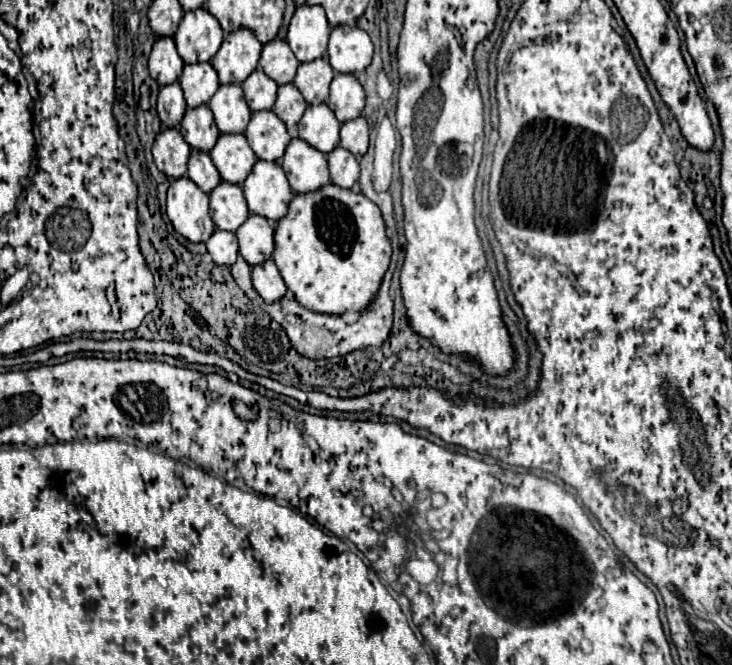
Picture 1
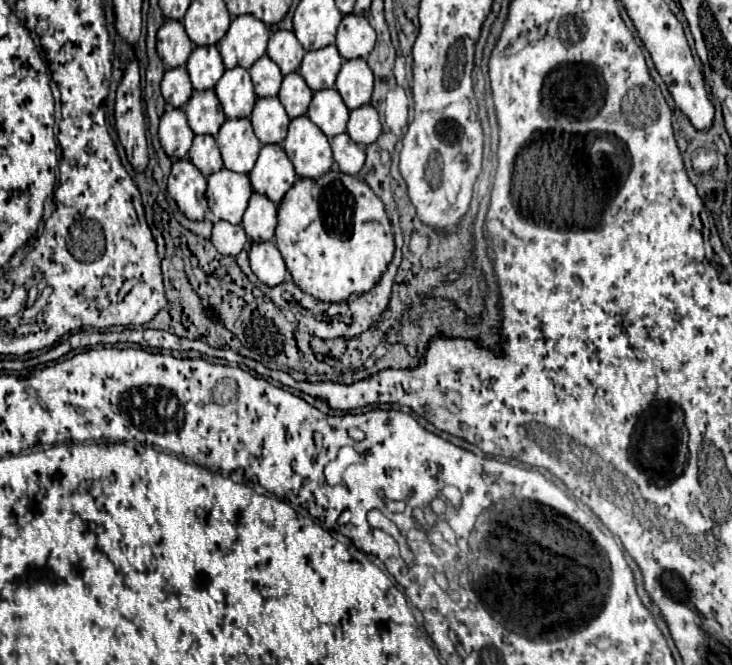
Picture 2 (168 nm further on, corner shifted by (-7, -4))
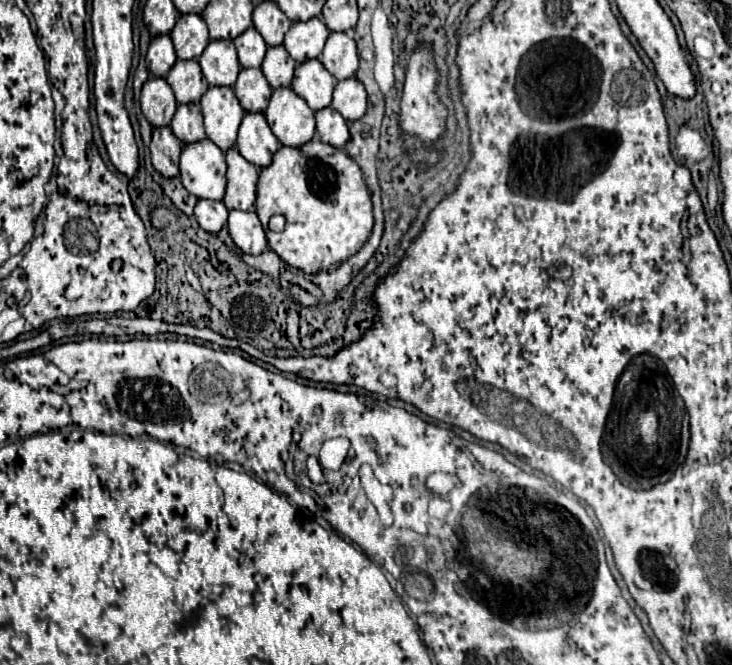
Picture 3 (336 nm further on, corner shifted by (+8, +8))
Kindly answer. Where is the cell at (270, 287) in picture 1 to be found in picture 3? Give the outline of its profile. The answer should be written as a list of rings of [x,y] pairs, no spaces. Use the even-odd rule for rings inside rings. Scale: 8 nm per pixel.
[[[229,210],[227,228],[233,242],[245,254],[261,254],[267,248],[267,238],[255,210]]]

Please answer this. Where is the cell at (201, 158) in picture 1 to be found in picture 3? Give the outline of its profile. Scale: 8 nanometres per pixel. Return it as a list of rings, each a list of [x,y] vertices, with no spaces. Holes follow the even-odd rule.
[[[179,104],[171,120],[171,130],[185,144],[203,140],[205,128],[203,128],[203,116],[199,110],[199,104]]]

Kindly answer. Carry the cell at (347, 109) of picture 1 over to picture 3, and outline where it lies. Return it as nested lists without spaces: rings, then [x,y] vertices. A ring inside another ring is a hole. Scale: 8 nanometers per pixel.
[[[331,32],[319,60],[337,80],[351,78],[355,76],[359,62],[357,44],[347,32]]]

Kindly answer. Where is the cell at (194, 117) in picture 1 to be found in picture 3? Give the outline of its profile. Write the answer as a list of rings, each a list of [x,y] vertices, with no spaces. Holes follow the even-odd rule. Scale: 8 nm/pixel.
[[[177,60],[175,66],[169,70],[167,82],[171,84],[179,104],[197,104],[209,88],[197,60]]]

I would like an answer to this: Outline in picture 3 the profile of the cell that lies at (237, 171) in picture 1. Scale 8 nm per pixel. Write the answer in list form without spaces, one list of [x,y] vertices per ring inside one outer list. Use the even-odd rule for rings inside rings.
[[[211,86],[201,98],[201,114],[205,118],[205,132],[209,140],[213,140],[221,150],[235,146],[237,128],[245,110],[241,108],[233,88]]]

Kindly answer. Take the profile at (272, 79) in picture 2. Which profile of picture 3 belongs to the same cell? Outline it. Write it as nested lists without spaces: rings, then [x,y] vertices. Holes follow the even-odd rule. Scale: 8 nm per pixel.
[[[247,28],[241,36],[237,36],[235,48],[237,48],[239,62],[243,68],[259,68],[265,58],[267,44],[255,28]]]

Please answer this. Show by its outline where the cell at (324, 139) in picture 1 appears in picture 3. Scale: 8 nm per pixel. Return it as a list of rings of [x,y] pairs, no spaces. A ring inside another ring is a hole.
[[[313,58],[297,64],[291,88],[305,98],[311,110],[321,110],[331,104],[335,84],[337,80],[333,80],[333,74],[329,74],[329,70]]]

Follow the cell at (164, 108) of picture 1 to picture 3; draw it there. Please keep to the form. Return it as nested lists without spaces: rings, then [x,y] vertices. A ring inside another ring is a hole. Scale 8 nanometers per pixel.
[[[169,34],[153,36],[147,52],[147,68],[153,72],[153,76],[165,76],[175,64],[175,60],[177,56],[173,42],[169,40]]]

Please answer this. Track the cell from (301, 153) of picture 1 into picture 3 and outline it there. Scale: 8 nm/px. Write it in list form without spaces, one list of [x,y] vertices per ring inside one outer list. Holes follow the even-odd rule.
[[[289,86],[273,90],[265,116],[283,146],[299,148],[315,136],[315,112]]]

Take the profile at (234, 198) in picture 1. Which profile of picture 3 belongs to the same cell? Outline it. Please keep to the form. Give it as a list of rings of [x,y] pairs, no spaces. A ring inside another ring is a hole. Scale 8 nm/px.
[[[209,138],[193,144],[183,144],[179,156],[181,182],[197,198],[223,200],[225,170],[225,154]]]

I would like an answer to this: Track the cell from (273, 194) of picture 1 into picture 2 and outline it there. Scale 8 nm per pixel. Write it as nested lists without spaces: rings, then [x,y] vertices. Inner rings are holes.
[[[262,146],[256,166],[250,172],[250,182],[254,192],[260,192],[262,196],[268,196],[268,200],[272,200],[274,204],[280,204],[288,188],[292,188],[292,184],[296,182],[294,166],[282,146]]]

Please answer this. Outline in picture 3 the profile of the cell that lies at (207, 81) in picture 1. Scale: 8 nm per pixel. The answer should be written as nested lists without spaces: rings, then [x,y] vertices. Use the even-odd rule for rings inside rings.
[[[199,14],[179,16],[173,32],[171,32],[177,58],[191,60],[199,58],[205,46],[209,44],[209,30],[205,28],[205,20]]]

